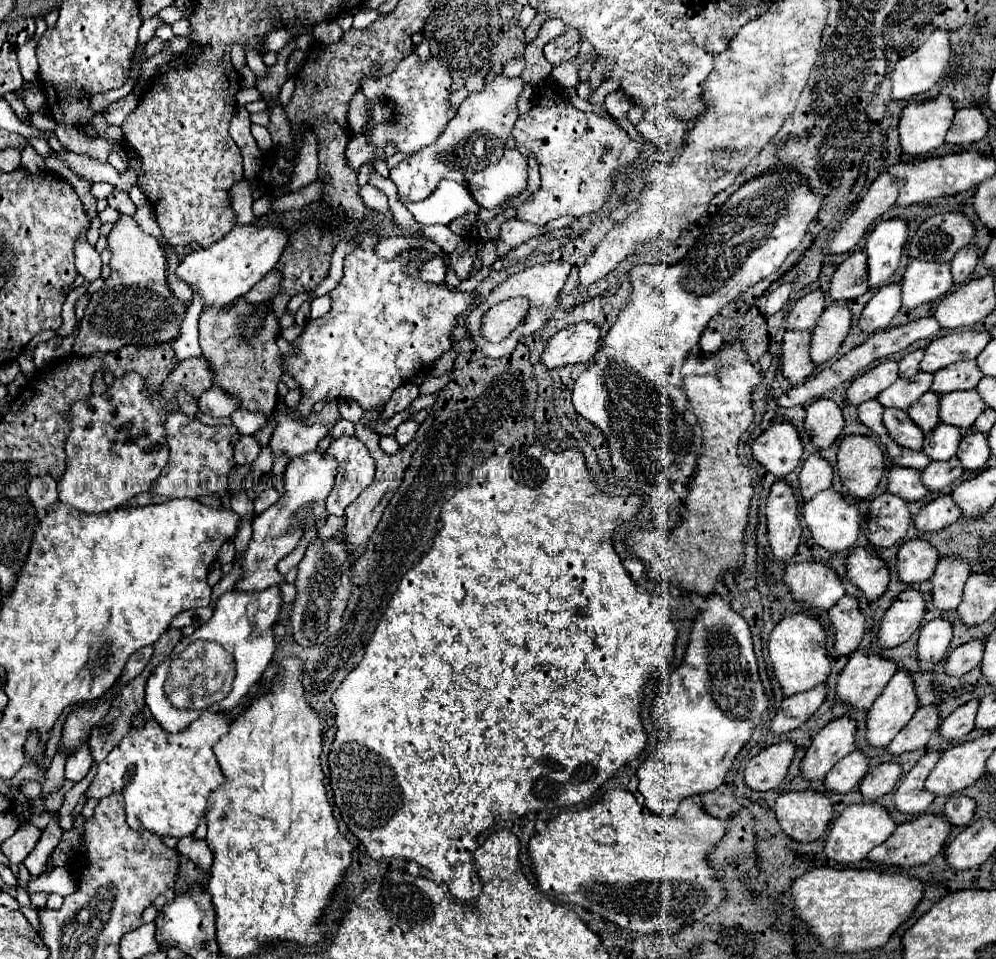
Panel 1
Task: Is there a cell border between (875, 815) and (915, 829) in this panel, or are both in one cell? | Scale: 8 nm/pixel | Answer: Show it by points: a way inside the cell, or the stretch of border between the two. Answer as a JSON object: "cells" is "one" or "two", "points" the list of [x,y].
{"cells":"two","points":[[867,858],[868,852],[876,848],[876,846],[880,846],[882,842],[885,842],[890,837],[890,834],[896,830],[897,826]]}

